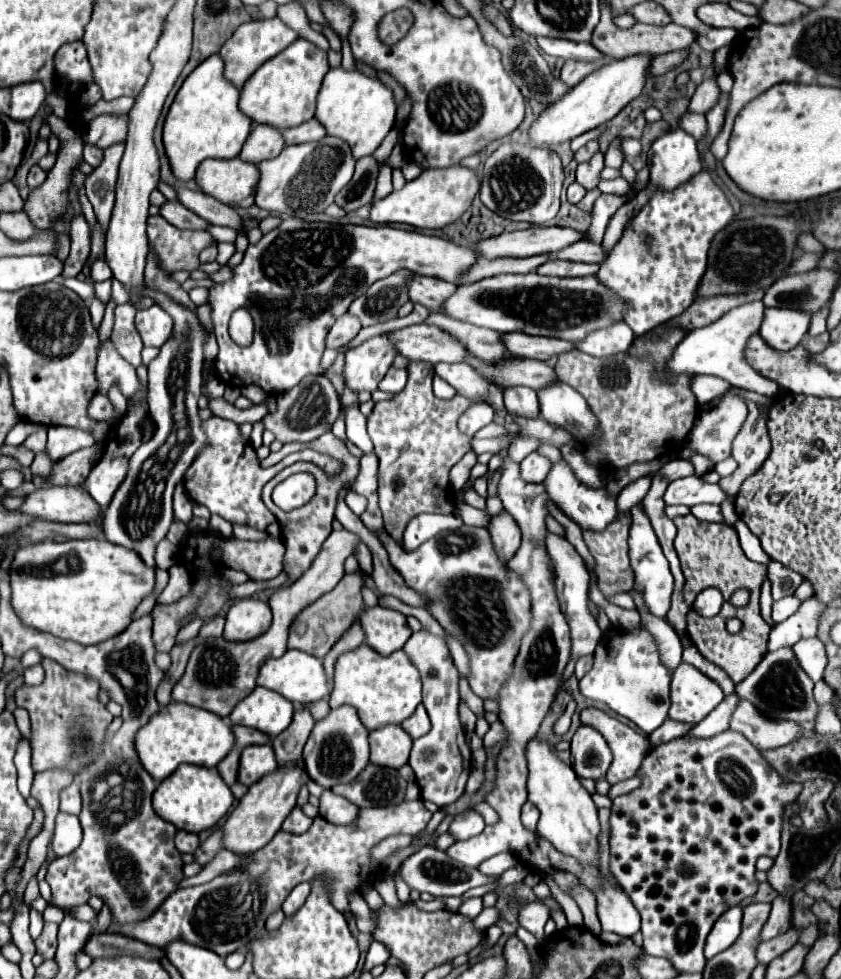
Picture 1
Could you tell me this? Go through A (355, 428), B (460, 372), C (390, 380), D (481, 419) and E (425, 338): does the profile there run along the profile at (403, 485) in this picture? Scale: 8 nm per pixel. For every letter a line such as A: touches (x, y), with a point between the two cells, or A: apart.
A: touches (369, 436)
B: touches (466, 396)
C: touches (406, 381)
D: touches (457, 422)
E: touches (423, 361)

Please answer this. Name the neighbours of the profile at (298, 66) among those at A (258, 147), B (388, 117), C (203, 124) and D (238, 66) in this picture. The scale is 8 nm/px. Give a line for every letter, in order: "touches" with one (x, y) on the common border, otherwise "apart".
A: touches (269, 124)
B: touches (319, 90)
C: touches (242, 108)
D: touches (269, 59)

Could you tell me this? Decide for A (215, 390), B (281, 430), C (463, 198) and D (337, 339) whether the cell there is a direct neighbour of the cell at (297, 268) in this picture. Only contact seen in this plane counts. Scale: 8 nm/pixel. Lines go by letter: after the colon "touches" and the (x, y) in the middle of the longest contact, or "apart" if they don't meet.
A: touches (221, 380)
B: touches (298, 383)
C: touches (381, 224)
D: touches (331, 327)

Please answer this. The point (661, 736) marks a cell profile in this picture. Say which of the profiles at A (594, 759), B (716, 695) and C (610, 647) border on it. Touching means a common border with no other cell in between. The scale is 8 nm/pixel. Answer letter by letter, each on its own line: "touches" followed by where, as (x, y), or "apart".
A: apart
B: touches (678, 722)
C: touches (657, 727)

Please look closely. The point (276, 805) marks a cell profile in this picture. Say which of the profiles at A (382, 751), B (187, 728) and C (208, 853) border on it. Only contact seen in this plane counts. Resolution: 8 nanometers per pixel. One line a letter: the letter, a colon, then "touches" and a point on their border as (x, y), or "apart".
A: apart
B: apart
C: touches (221, 838)

